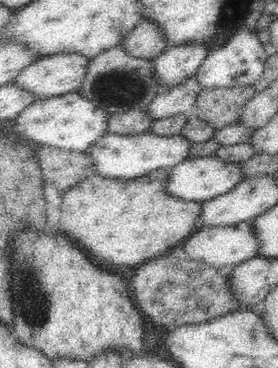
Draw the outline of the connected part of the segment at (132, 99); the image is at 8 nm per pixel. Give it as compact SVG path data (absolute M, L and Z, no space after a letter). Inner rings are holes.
M119 45L112 47L90 59L77 93L100 106L106 115L144 108L163 89L155 81L151 65L152 59L134 59L126 55Z

